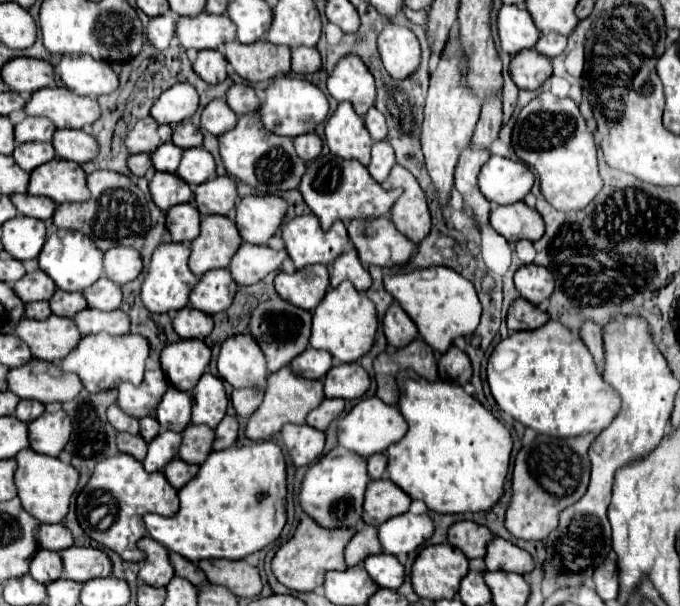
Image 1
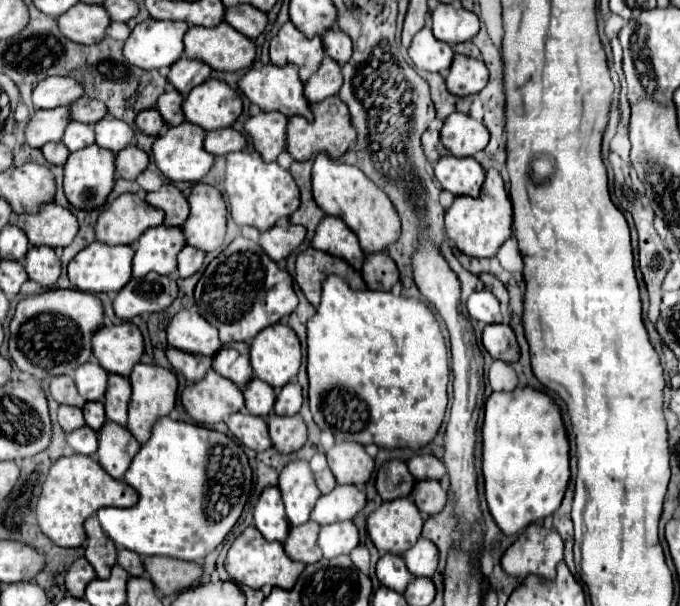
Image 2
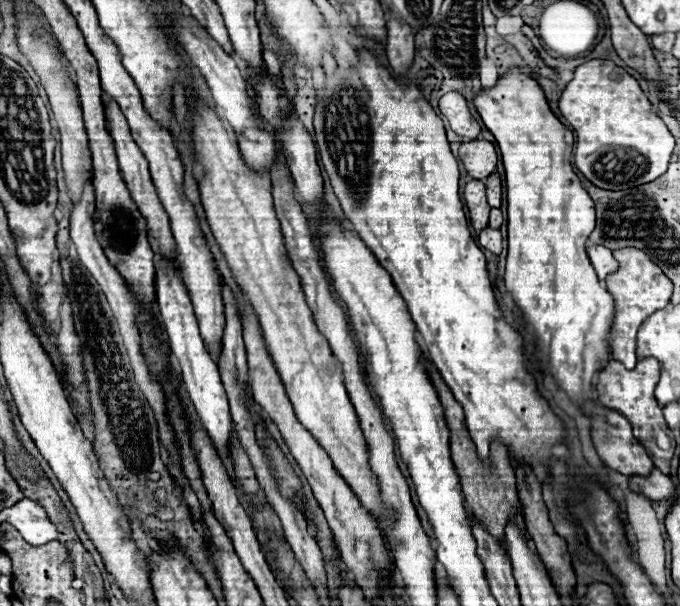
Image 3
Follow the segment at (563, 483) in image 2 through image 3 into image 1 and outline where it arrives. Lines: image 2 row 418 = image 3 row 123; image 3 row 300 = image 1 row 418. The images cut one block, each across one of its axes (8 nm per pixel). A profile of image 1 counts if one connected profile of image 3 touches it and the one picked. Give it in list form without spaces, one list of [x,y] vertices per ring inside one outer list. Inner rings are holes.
[[[550,320],[536,330],[514,332],[506,340],[502,340],[488,360],[488,384],[494,400],[504,412],[508,412],[524,426],[534,428],[540,434],[552,434],[556,438],[580,434],[598,436],[614,420],[622,404],[620,394],[600,376],[584,342],[556,320]]]

